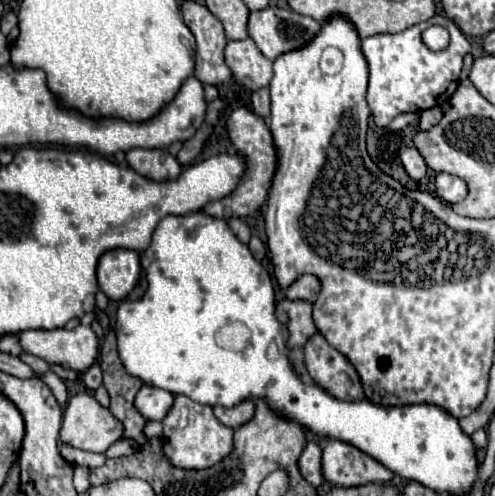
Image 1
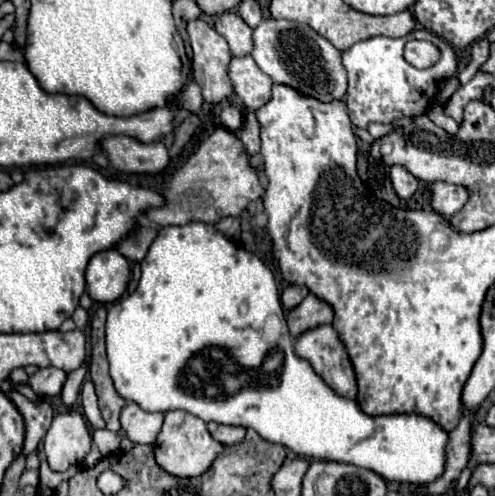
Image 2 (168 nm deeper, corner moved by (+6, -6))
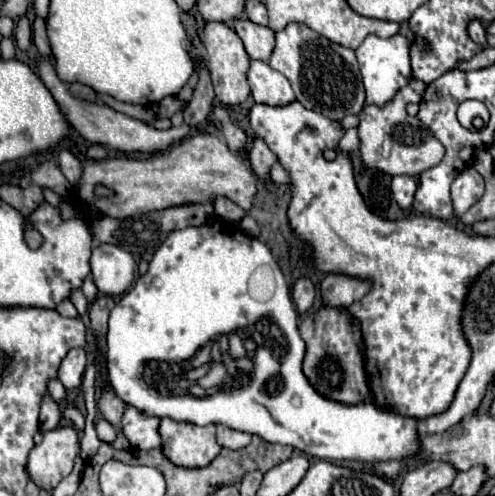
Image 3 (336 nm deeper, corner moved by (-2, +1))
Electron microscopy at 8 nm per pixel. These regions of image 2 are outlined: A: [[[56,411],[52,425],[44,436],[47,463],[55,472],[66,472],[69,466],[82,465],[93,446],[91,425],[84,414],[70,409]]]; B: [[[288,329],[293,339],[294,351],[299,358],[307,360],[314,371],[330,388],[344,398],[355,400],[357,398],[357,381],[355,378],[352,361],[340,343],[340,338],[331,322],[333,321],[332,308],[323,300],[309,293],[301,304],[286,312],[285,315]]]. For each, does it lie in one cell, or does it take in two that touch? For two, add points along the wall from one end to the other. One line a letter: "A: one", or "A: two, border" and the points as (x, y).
A: one
B: two, border (330, 324), (318, 325), (303, 331), (294, 338)

